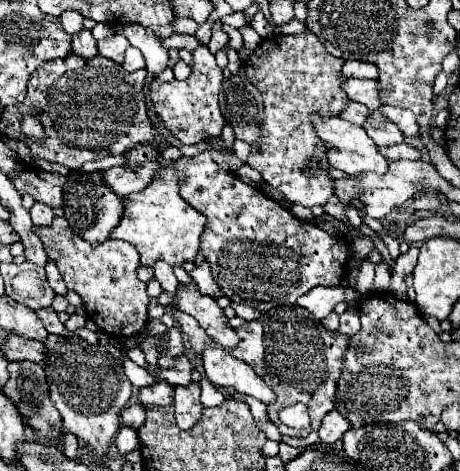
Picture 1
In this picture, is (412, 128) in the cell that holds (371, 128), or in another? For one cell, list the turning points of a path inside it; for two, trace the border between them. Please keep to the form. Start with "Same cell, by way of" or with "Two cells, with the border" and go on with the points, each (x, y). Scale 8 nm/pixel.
Two cells, with the border (378, 110), (379, 113), (382, 113), (388, 120), (394, 122), (394, 124), (396, 124), (396, 126), (400, 128), (402, 134), (405, 137)

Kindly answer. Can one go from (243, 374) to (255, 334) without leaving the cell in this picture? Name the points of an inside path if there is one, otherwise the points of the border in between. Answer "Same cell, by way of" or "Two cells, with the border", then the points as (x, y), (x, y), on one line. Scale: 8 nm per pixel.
Two cells, with the border (231, 351), (232, 356), (249, 364), (274, 391), (276, 401), (267, 405)

